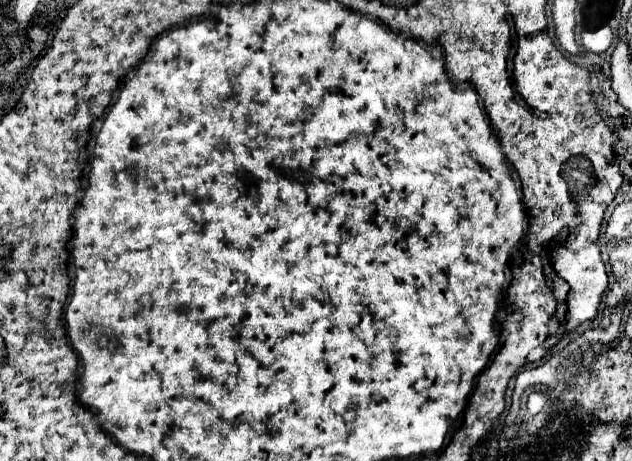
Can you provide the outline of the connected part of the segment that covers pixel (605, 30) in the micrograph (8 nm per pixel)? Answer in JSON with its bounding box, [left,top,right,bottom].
[584,25,614,53]

